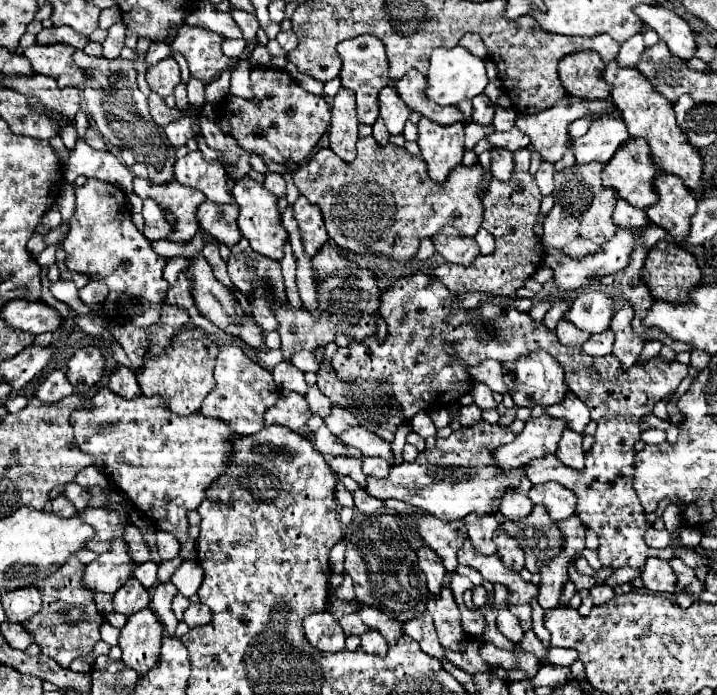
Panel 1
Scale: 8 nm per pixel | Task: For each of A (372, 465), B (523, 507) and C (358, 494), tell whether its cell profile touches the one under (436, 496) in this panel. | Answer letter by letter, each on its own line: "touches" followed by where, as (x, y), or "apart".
A: touches (381, 478)
B: touches (512, 487)
C: touches (372, 495)

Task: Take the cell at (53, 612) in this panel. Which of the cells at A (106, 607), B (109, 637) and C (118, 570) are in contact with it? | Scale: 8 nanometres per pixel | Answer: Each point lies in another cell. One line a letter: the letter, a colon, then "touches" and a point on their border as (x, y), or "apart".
A: touches (96, 607)
B: touches (99, 629)
C: touches (81, 580)

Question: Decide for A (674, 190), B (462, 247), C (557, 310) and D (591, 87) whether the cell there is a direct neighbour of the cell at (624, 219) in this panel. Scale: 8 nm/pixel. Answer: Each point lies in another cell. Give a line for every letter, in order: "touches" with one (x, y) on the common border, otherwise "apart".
A: touches (647, 216)
B: apart
C: apart
D: apart

